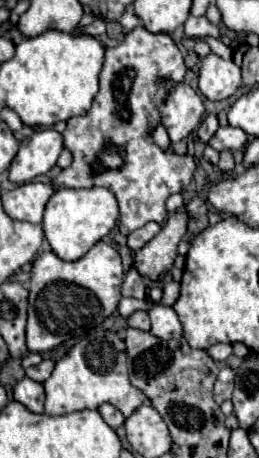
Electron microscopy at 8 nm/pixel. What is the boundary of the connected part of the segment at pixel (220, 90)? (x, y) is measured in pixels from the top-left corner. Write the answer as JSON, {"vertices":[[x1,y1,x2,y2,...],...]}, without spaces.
{"vertices":[[214,53,206,55,200,63,200,91,212,99,220,101,240,87,240,67,234,61,226,61]]}

